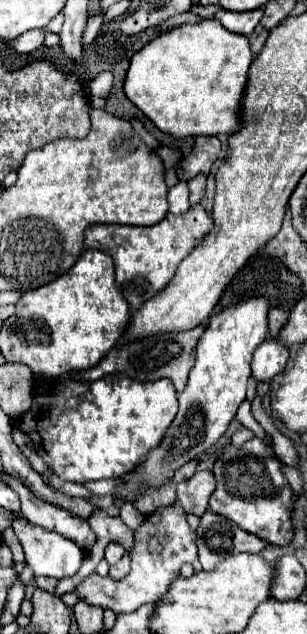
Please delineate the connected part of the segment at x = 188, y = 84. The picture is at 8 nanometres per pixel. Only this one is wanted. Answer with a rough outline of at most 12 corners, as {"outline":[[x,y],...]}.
{"outline":[[215,17],[135,53],[125,95],[173,137],[233,133],[253,61]]}

